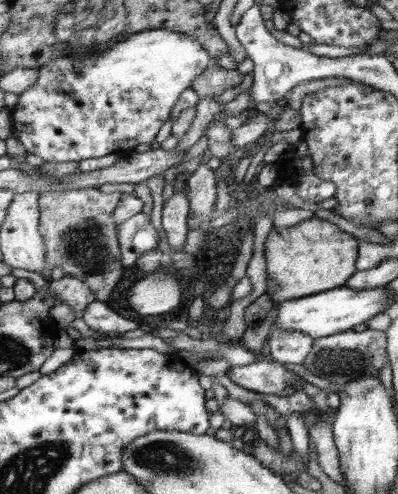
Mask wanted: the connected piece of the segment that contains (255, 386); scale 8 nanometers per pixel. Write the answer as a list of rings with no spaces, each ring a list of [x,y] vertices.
[[[257,361],[245,366],[230,366],[226,375],[230,381],[248,391],[266,395],[287,396],[298,392],[298,374],[284,368],[280,362]]]

